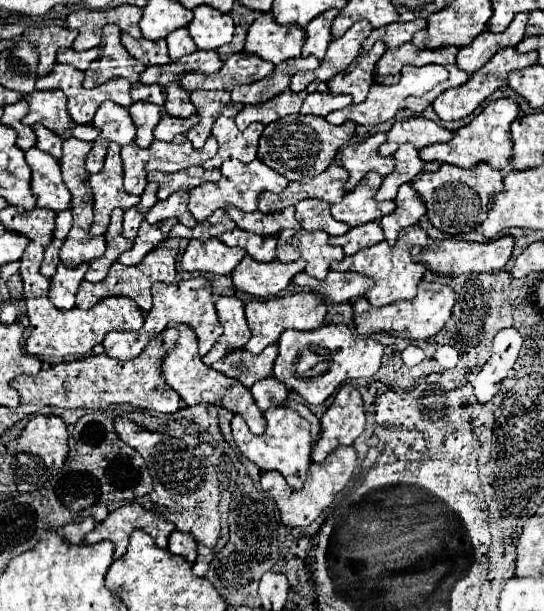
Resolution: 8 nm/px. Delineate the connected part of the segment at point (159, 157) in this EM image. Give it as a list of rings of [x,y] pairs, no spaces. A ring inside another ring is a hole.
[[[186,135],[174,137],[170,143],[164,141],[154,141],[150,147],[140,149],[134,143],[128,143],[122,147],[122,161],[124,161],[124,187],[132,195],[142,195],[146,187],[146,175],[150,171],[164,171],[164,173],[176,173],[182,169],[188,169],[192,165],[202,165],[206,159],[210,159],[216,153],[216,139],[210,137],[208,143],[202,149],[194,149]]]

